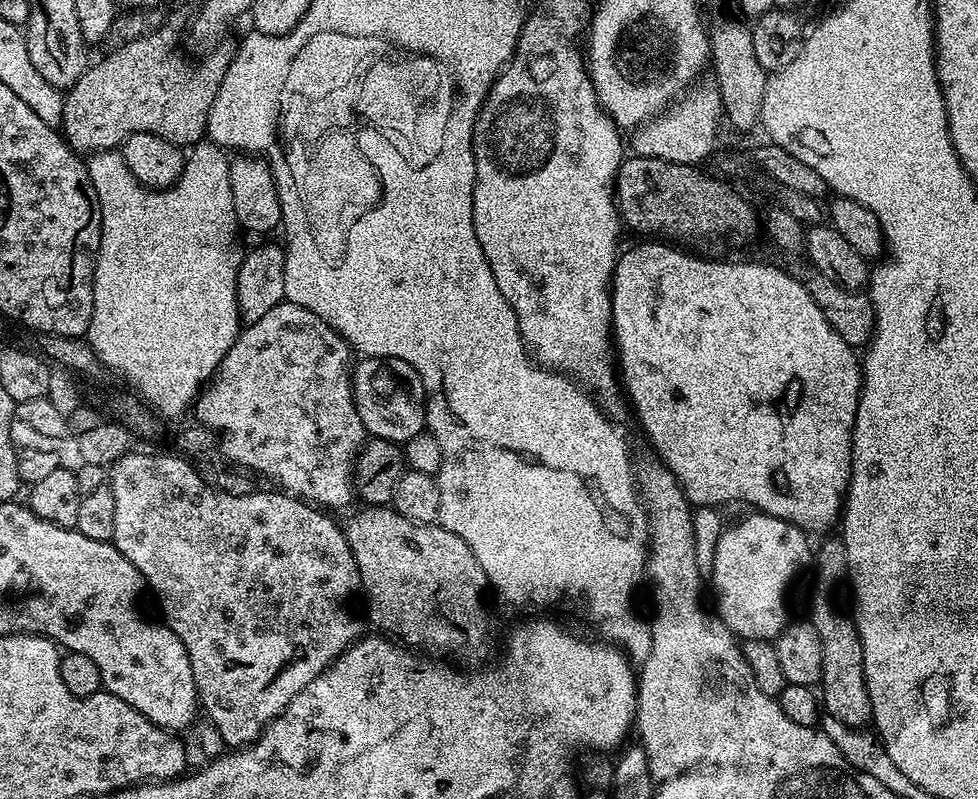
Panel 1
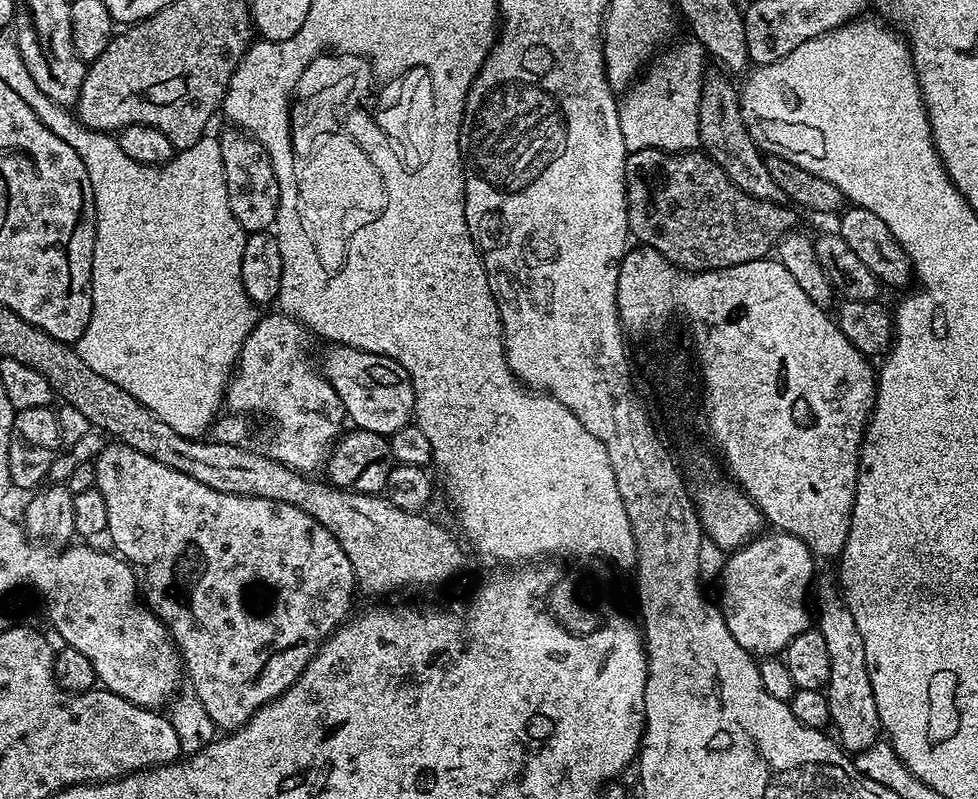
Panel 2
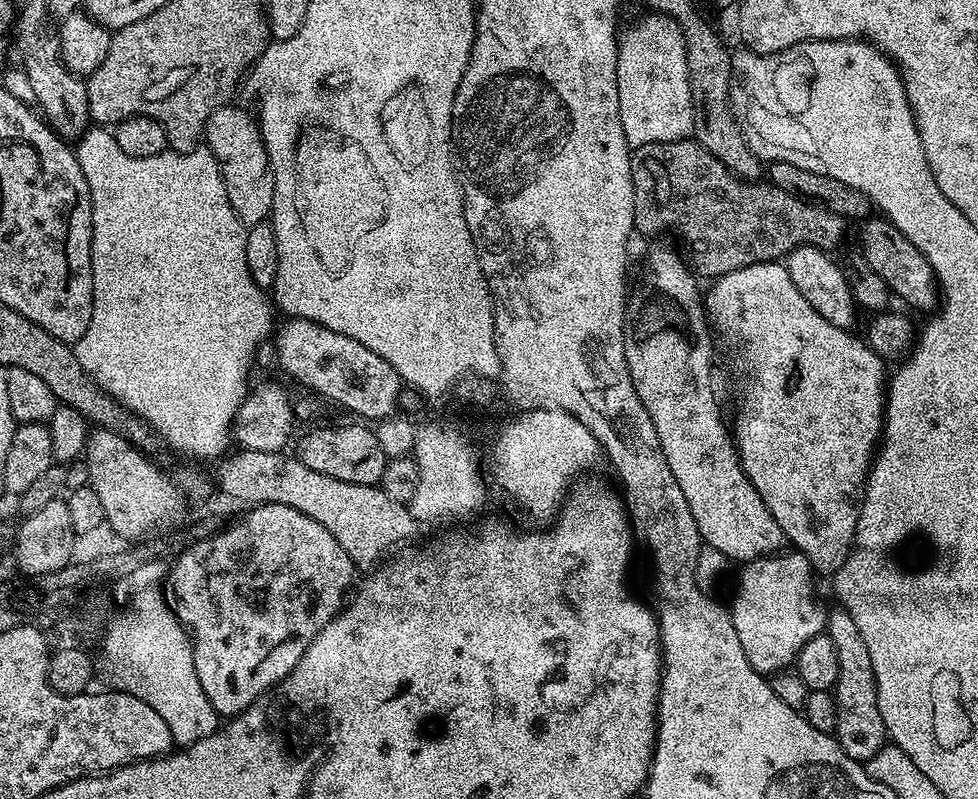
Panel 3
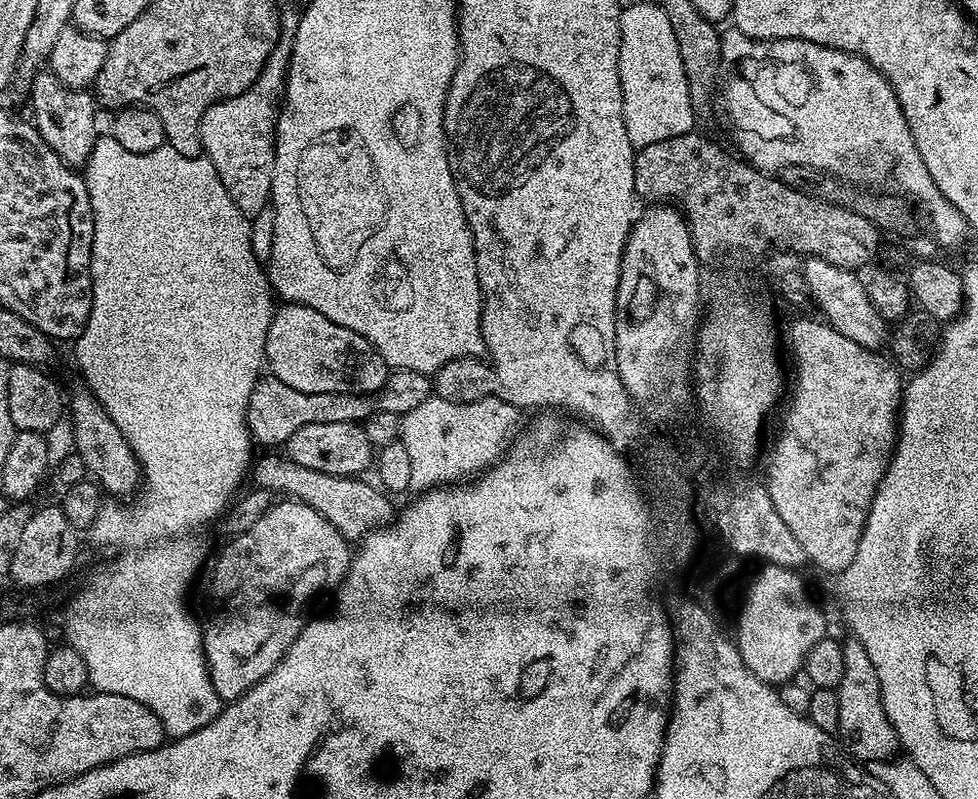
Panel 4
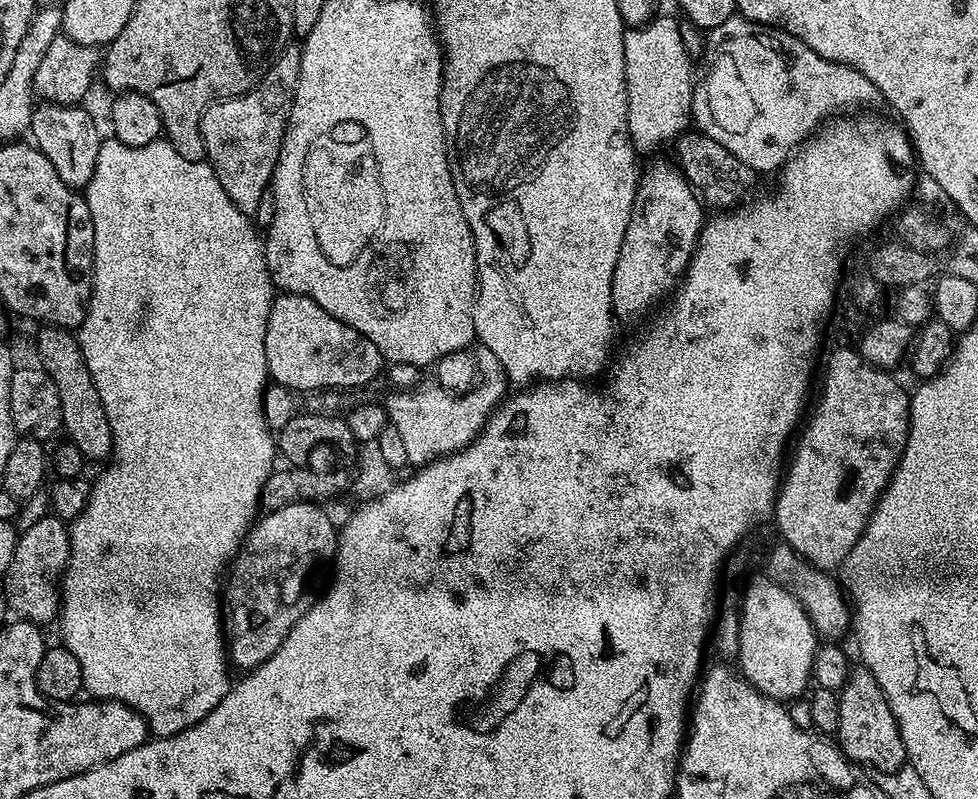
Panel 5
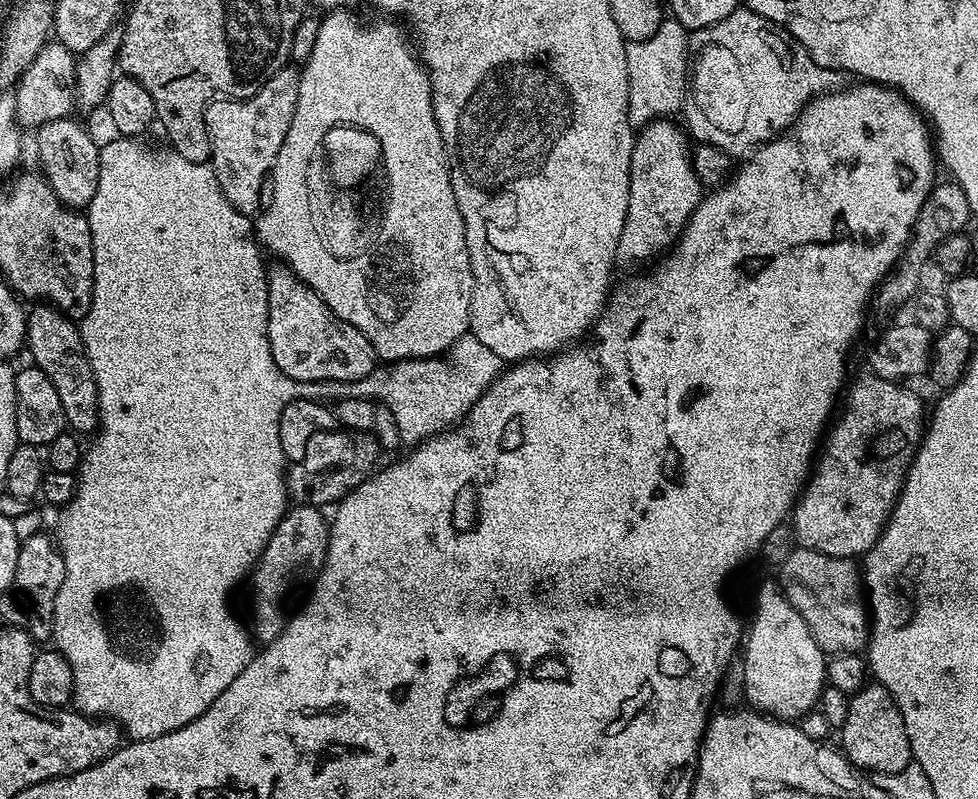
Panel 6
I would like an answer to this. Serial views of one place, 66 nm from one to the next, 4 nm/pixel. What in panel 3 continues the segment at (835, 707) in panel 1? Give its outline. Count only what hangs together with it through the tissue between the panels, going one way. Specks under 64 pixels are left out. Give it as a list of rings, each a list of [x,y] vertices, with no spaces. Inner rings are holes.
[[[833,607],[826,616],[826,631],[830,642],[834,642],[838,654],[838,682],[834,689],[838,706],[838,726],[834,733],[836,741],[850,758],[861,762],[868,760],[886,743],[882,714],[878,714],[878,694],[874,666],[870,666],[870,650],[862,642],[862,630],[845,608]]]

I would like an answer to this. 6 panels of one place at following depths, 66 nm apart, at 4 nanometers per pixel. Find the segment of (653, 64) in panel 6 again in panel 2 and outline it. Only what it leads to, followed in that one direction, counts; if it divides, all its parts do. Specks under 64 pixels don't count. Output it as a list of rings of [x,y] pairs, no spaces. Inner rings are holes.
[[[680,48],[677,52],[670,52],[650,68],[623,93],[619,101],[624,145],[629,152],[651,148],[663,152],[691,152],[699,149],[698,114],[702,71],[696,65],[691,50]]]

